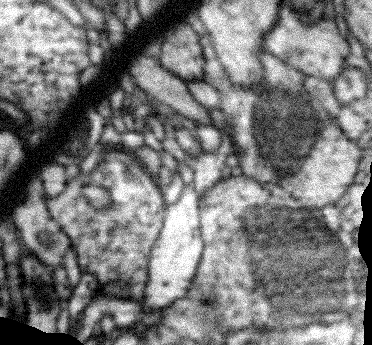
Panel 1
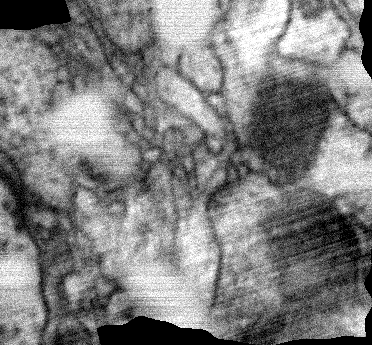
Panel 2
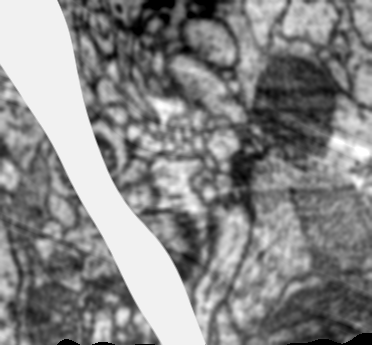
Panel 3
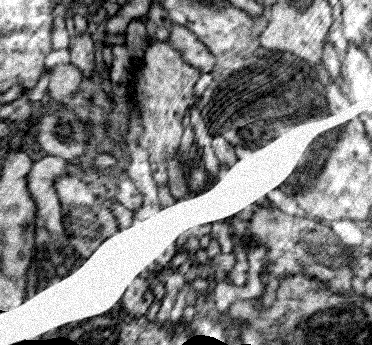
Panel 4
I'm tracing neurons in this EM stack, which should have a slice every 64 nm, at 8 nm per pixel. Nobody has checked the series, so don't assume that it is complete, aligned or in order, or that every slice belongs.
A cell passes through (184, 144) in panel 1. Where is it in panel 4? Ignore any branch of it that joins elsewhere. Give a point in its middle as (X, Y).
(223, 151)

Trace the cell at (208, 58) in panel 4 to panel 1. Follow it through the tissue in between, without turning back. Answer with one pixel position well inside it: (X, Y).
(182, 53)

